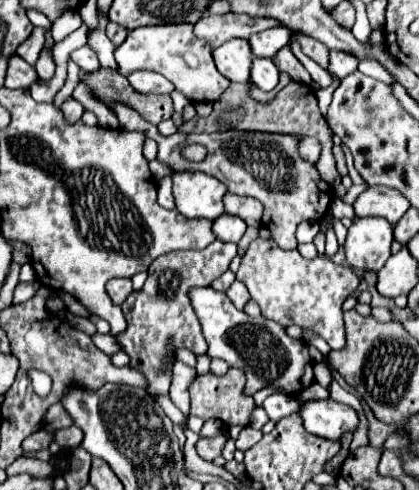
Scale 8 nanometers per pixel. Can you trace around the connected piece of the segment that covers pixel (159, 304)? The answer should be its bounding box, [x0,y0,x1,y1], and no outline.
[114,240,236,396]

